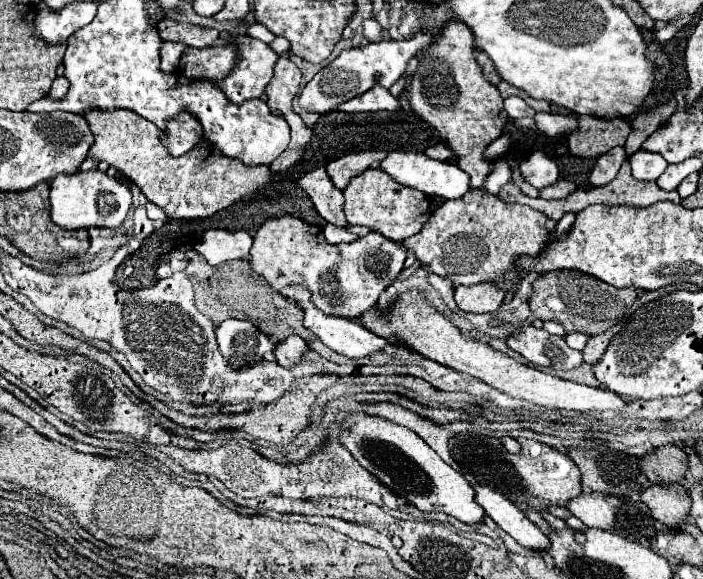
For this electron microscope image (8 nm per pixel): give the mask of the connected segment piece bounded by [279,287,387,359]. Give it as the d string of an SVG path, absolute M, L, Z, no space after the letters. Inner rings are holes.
M285 287L285 289L281 289L279 293L281 293L283 297L287 297L287 299L293 299L293 301L303 309L303 313L305 313L305 319L303 319L305 327L307 327L309 331L313 331L313 333L321 339L321 343L325 343L327 347L331 347L333 351L337 351L337 353L341 353L341 355L345 355L345 357L349 357L349 359L361 359L361 357L373 355L375 351L381 351L381 349L387 345L387 341L385 341L383 337L379 337L379 335L367 331L365 327L361 327L361 325L357 325L357 323L353 323L353 321L349 321L349 319L341 319L341 317L333 317L333 315L321 313L321 311L309 301L309 291L303 289L303 287Z

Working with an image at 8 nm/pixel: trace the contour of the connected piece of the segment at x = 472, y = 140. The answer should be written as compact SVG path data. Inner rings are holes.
M451 21L437 37L433 47L419 55L419 67L405 87L409 103L421 119L433 125L457 155L457 165L469 173L471 187L483 187L491 163L483 159L485 147L497 139L507 123L503 97L485 77L473 57L473 35L461 21Z

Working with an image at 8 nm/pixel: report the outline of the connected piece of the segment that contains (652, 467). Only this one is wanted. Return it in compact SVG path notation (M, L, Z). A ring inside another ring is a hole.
M675 445L655 449L655 453L641 459L641 473L653 483L679 483L687 473L687 453Z

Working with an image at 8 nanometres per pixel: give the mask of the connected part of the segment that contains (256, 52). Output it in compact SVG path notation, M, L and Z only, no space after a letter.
M239 37L235 43L241 49L239 61L231 75L215 85L223 89L233 103L243 103L265 93L265 87L273 77L273 65L279 57L267 43L253 37Z

